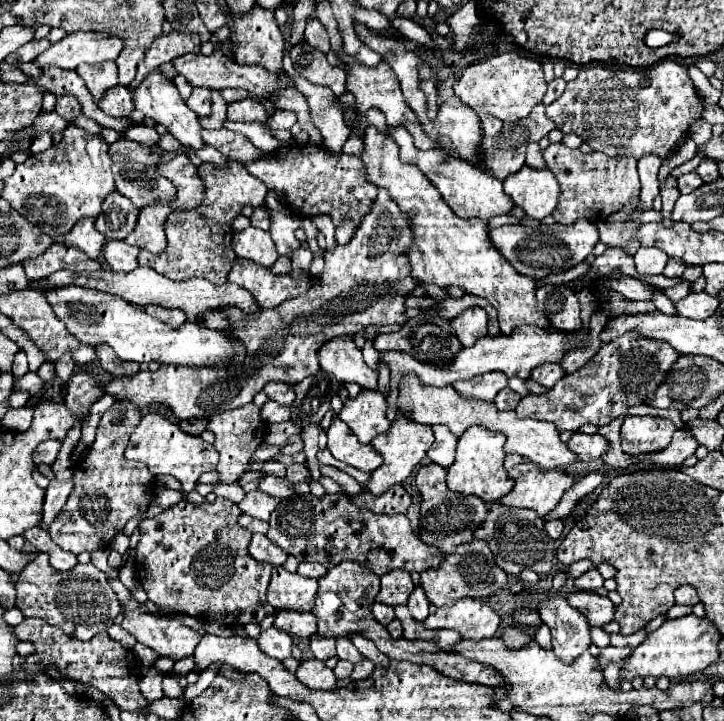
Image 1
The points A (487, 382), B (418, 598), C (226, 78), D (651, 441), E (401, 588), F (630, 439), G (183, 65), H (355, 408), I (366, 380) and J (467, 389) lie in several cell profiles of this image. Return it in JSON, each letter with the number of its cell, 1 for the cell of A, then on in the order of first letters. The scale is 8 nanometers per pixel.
{"A":1,"B":2,"C":3,"D":4,"E":5,"F":4,"G":3,"H":6,"I":7,"J":1}

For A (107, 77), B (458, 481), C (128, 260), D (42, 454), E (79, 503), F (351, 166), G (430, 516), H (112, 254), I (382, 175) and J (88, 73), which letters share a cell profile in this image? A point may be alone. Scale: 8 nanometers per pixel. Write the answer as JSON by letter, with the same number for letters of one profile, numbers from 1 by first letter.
{"A":1,"B":2,"C":3,"D":4,"E":5,"F":6,"G":7,"H":3,"I":8,"J":1}

